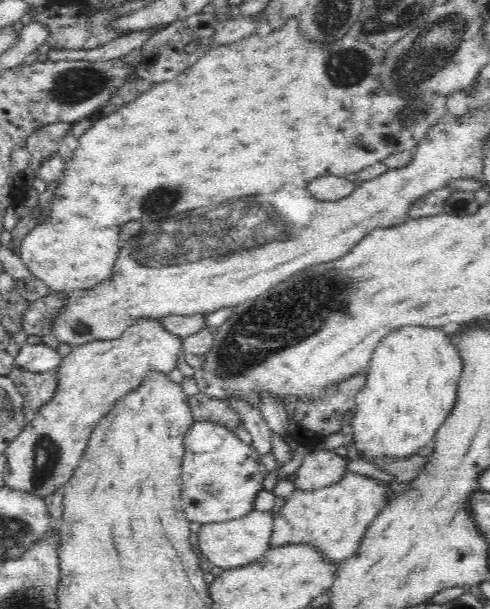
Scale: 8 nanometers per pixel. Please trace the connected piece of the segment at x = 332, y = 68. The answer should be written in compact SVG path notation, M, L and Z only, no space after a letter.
M290 18L286 23L269 35L259 37L251 34L250 37L242 38L241 41L220 45L212 48L206 55L200 57L194 65L182 71L175 79L162 83L153 83L148 91L144 91L140 99L134 99L132 103L120 107L120 111L110 113L107 117L100 117L94 125L86 129L77 139L78 144L70 158L64 161L65 169L63 177L58 181L53 195L49 200L49 206L39 209L44 215L44 220L37 223L22 239L19 244L19 256L22 265L28 266L32 275L44 282L50 291L61 291L67 295L77 289L90 289L102 281L110 279L112 275L118 251L118 233L120 225L128 221L157 222L170 219L170 215L222 203L229 199L229 204L236 202L244 195L264 195L272 193L278 187L286 183L294 183L298 187L306 187L312 179L324 176L345 177L349 174L359 173L362 169L375 165L378 161L383 162L386 157L396 152L413 150L418 143L425 139L428 131L435 124L440 123L447 115L446 103L448 95L428 95L420 99L407 99L405 95L386 93L384 89L378 89L380 81L378 75L382 73L382 59L384 51L374 49L368 43L356 41L352 37L344 37L332 47L318 47L304 39L300 35L300 26L297 18Z

